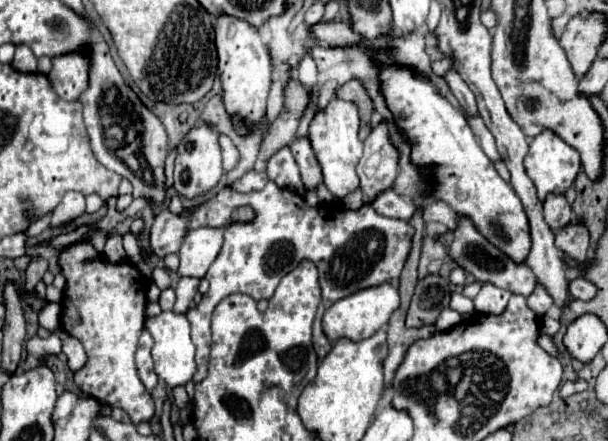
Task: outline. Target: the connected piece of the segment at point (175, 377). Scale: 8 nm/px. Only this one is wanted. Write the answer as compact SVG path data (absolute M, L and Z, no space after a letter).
M162 311L156 317L146 317L146 329L154 337L154 347L152 347L152 359L154 359L154 371L160 379L166 381L170 389L186 385L192 381L196 373L196 363L194 363L194 343L190 339L190 323L184 315L178 315L174 311Z

